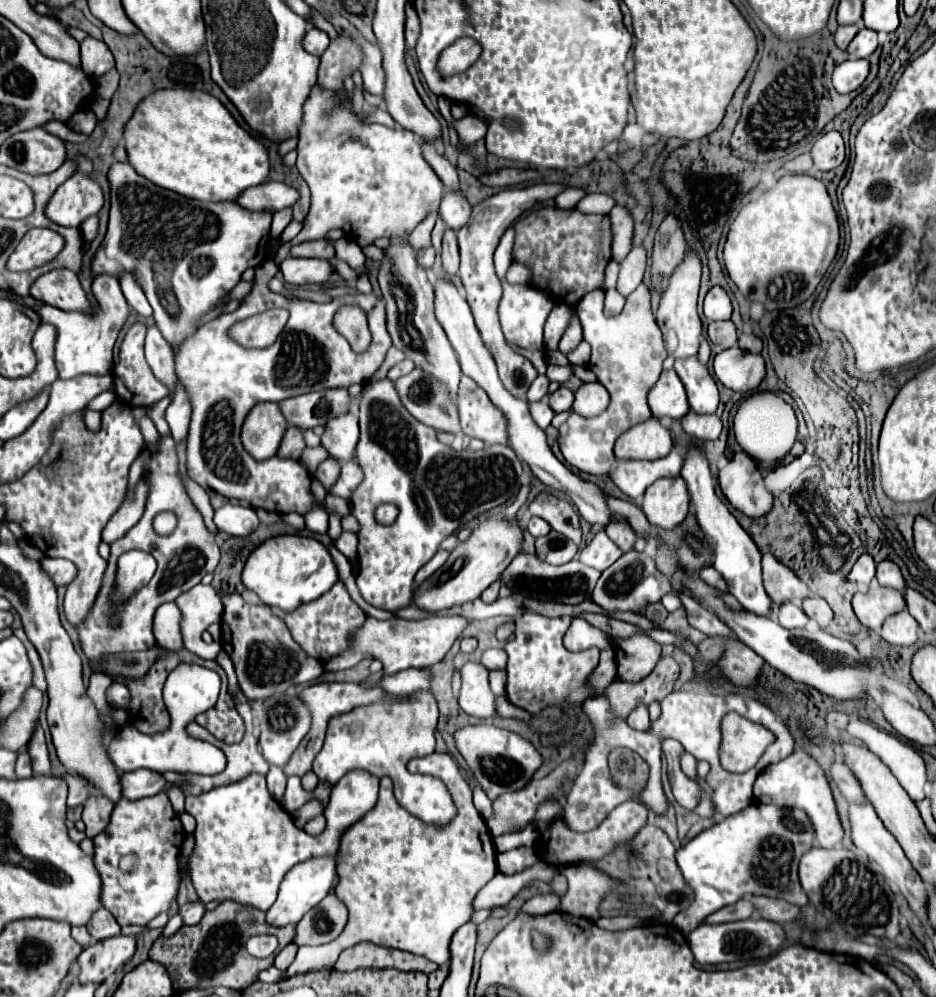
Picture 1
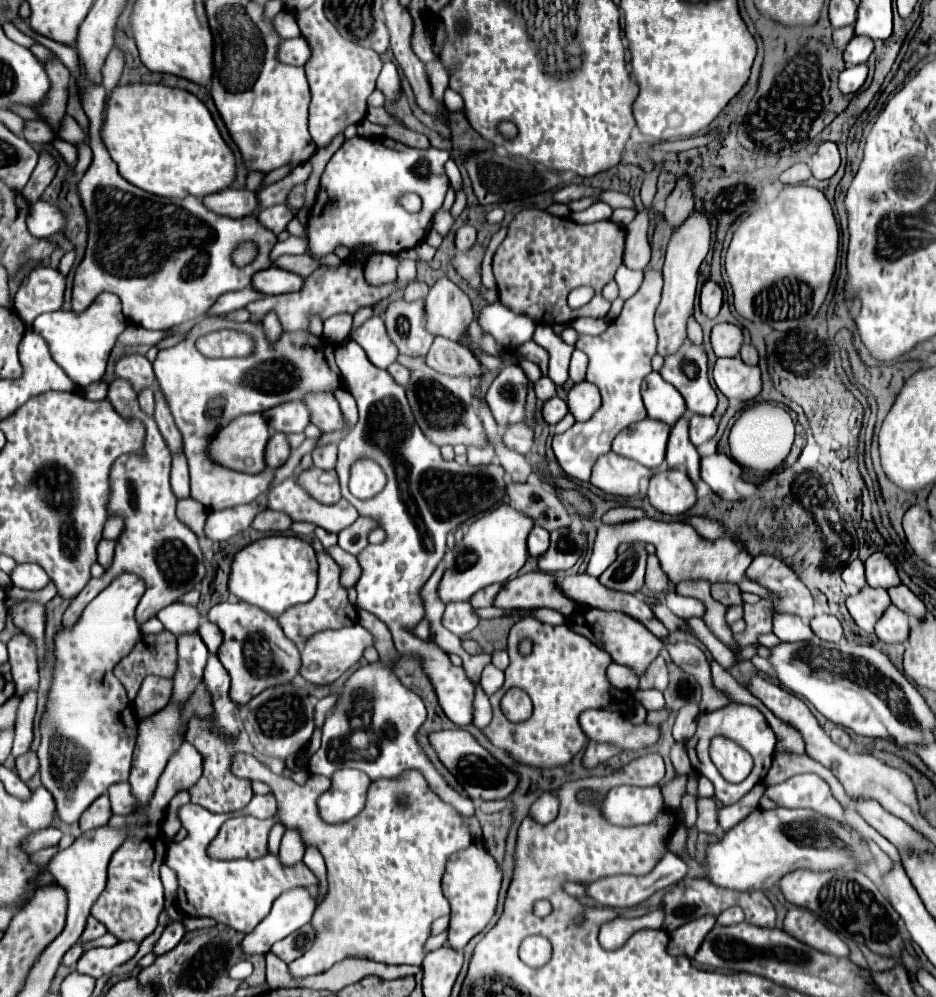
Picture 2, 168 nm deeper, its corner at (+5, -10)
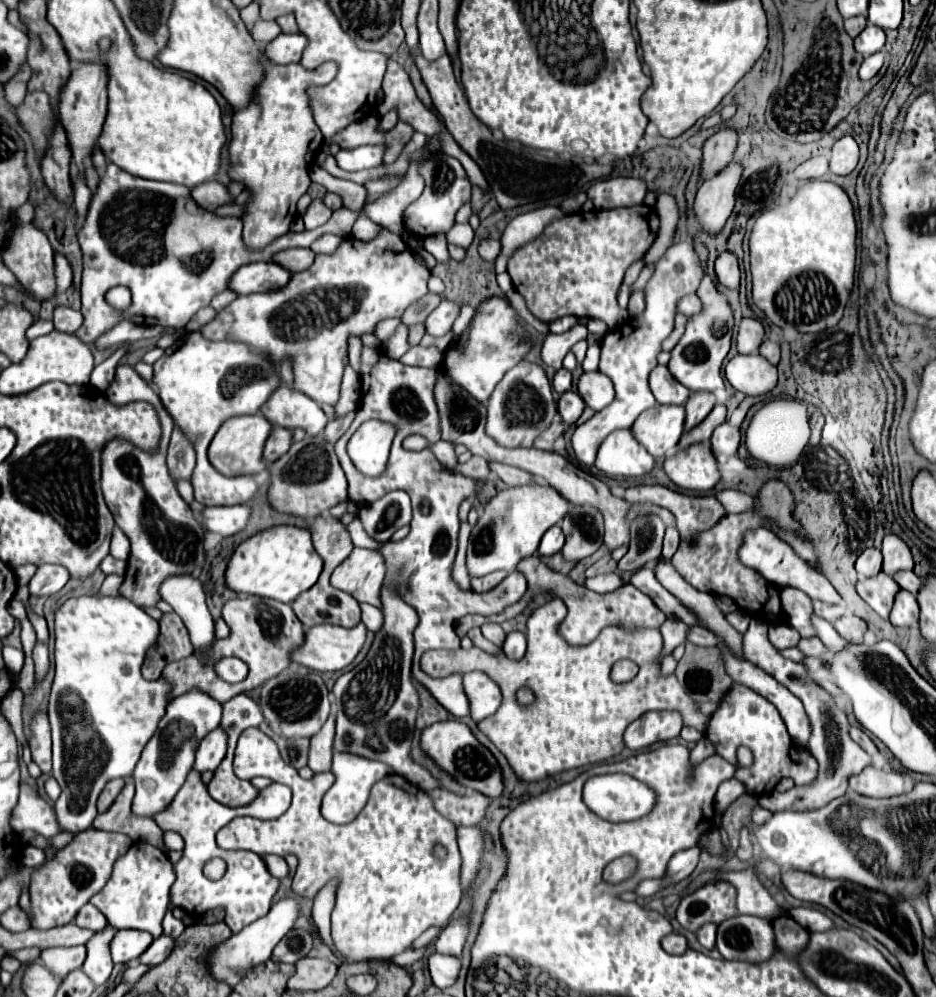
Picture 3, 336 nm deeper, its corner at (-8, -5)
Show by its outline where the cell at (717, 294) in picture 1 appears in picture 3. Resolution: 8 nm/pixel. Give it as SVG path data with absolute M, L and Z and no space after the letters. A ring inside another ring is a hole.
M724 251L718 259L716 259L716 277L718 283L730 291L738 289L740 283L740 269L738 269L738 259L730 253Z

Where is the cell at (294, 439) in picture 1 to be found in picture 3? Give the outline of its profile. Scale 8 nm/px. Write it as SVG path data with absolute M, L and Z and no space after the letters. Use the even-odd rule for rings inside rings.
M274 427L270 439L266 441L266 463L280 459L292 445L292 431L284 427Z

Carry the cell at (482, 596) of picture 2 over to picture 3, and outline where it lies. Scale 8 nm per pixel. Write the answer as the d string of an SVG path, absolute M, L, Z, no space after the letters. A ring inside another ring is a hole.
M494 571L494 573L490 573L490 575L484 575L484 577L478 577L478 579L472 579L472 589L474 589L476 593L490 591L490 589L494 589L504 577L506 577L506 571Z

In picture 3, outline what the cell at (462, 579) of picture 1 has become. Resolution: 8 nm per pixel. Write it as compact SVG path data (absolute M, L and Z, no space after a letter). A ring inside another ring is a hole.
M550 485L510 487L492 497L472 529L468 541L468 573L470 577L484 577L490 571L514 571L518 563L538 551L542 535L566 515L568 503Z

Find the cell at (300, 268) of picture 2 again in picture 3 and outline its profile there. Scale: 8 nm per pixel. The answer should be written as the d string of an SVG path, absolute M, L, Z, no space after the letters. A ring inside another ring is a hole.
M286 249L274 257L274 263L286 267L292 273L300 273L312 267L316 253L312 249Z

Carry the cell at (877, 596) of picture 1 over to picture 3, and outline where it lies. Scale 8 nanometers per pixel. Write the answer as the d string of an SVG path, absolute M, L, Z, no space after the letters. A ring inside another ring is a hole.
M878 573L876 577L858 581L856 591L882 619L888 619L890 609L894 605L894 597L898 595L900 587L892 577Z

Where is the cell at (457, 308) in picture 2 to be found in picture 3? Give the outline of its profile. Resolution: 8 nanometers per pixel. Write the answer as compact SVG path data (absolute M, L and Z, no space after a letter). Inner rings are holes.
M442 299L442 303L426 317L426 331L434 337L440 337L444 333L450 331L452 323L456 321L456 317L460 315L460 303L452 301L452 299Z

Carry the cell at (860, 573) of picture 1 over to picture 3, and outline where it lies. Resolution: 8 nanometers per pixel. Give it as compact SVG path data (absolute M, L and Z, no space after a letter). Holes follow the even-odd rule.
M870 547L856 559L856 571L860 577L874 577L882 569L882 555L880 549Z

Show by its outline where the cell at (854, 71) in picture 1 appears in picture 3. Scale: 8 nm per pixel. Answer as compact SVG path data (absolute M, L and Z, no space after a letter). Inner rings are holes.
M874 53L874 55L870 55L870 57L866 57L864 59L864 63L860 65L860 71L858 71L858 75L860 75L860 79L862 81L868 81L868 79L872 79L878 71L880 71L880 67L882 67L882 53Z

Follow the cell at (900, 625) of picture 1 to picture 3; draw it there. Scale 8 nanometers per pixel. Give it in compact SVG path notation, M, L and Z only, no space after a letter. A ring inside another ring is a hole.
M900 591L890 613L890 623L894 627L916 627L918 623L918 601L912 593Z

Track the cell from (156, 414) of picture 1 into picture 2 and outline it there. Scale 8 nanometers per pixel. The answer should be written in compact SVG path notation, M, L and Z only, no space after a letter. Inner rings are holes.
M143 388L137 396L139 396L141 408L143 408L147 414L153 414L153 406L155 406L155 400L153 400L153 388Z

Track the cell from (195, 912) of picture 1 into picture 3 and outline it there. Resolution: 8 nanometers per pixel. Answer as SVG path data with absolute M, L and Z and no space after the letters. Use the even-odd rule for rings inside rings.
M162 935L162 937L158 937L158 939L154 939L152 941L152 945L140 955L140 961L142 963L146 963L146 965L158 965L158 963L162 963L170 953L172 953L172 949L174 949L174 937L170 937L170 935Z

